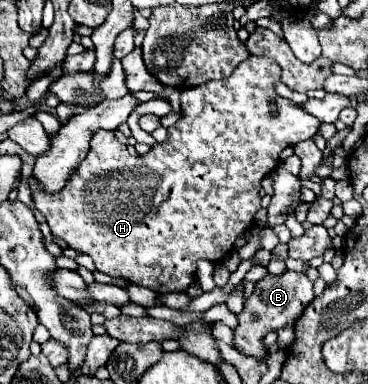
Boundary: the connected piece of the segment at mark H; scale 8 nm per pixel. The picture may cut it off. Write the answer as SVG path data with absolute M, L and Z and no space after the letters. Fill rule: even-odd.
M249 56L245 62L241 62L241 66L237 66L237 70L233 70L233 74L225 80L213 80L201 86L195 86L193 90L181 90L181 118L179 122L175 122L173 126L167 128L169 136L165 142L157 142L155 146L151 146L151 150L145 156L131 156L125 148L125 144L121 144L115 134L111 130L97 130L91 136L91 146L89 152L85 156L85 160L77 166L77 170L71 174L69 182L57 192L57 194L47 194L45 190L41 190L39 180L35 176L29 178L29 188L31 188L31 196L33 202L37 206L37 210L47 218L47 224L51 228L53 236L59 236L67 242L67 246L71 246L77 252L89 254L97 266L99 272L105 272L113 278L123 278L131 284L149 288L157 294L169 294L169 292L183 292L187 294L187 288L193 286L197 282L197 260L205 258L213 264L223 262L223 258L229 254L229 250L233 248L233 242L237 240L237 236L241 236L243 232L247 232L253 226L253 218L255 212L261 208L261 180L265 176L269 176L277 164L279 164L279 152L289 146L289 144L297 144L299 140L305 138L313 138L313 134L317 132L319 124L317 118L311 118L311 114L305 114L301 108L297 108L297 104L293 104L291 100L279 98L273 90L273 82L277 82L281 78L281 68L271 62L271 58L263 58L263 56ZM275 98L277 100L277 116L269 114L269 100Z

